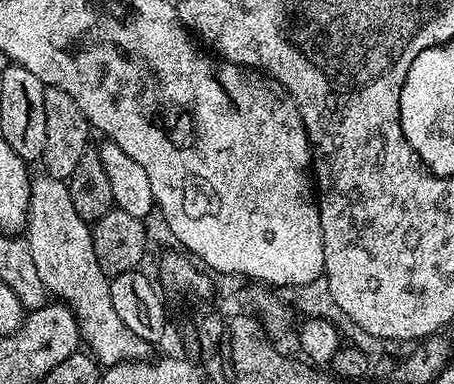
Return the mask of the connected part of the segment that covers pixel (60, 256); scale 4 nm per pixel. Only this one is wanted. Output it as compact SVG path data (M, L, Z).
M34 177L31 182L27 241L35 260L35 269L39 272L44 286L54 297L67 304L75 317L79 319L80 337L85 346L90 346L88 349L91 351L92 357L102 367L108 368L129 364L134 360L148 359L150 357L149 350L151 350L150 343L135 336L135 332L131 332L127 328L127 324L123 324L123 320L119 320L119 312L115 312L115 304L111 304L110 279L96 258L90 223L84 222L79 216L79 212L75 212L75 204L71 204L68 185L59 178L40 177Z

